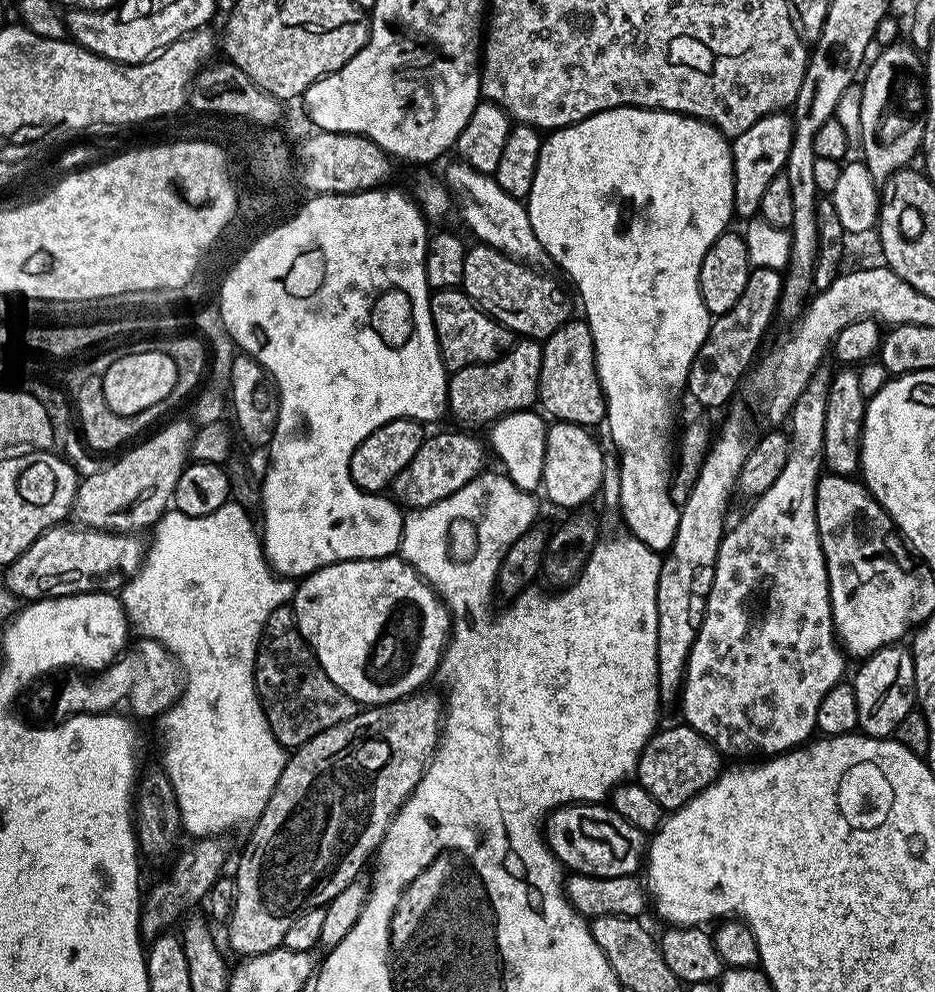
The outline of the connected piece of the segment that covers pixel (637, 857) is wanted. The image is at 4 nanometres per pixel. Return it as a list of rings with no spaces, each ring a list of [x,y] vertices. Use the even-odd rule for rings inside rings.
[[[604,802],[566,804],[549,815],[543,829],[544,839],[557,860],[569,873],[582,876],[618,878],[636,876],[646,860],[646,834],[630,826]]]

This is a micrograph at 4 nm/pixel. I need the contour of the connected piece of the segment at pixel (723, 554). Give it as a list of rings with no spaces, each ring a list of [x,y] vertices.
[[[824,366],[817,368],[810,378],[806,390],[802,390],[802,394],[794,402],[790,413],[792,432],[790,431],[788,457],[786,458],[786,466],[782,466],[782,474],[778,474],[778,479],[774,482],[774,486],[770,486],[770,490],[766,490],[751,501],[752,509],[733,528],[731,525],[725,531],[724,540],[720,543],[718,550],[716,573],[714,574],[712,589],[708,595],[708,605],[704,611],[702,626],[698,630],[698,638],[694,638],[690,658],[686,662],[684,687],[680,689],[678,701],[678,709],[680,708],[681,714],[684,715],[681,716],[683,723],[693,728],[698,734],[705,736],[714,745],[716,751],[725,757],[771,758],[780,755],[781,752],[790,752],[793,748],[801,747],[805,742],[811,741],[817,731],[816,719],[818,718],[818,706],[822,706],[822,698],[826,698],[826,694],[830,694],[830,690],[834,690],[834,686],[845,679],[844,660],[846,661],[846,656],[833,627],[828,571],[826,570],[824,551],[820,545],[818,526],[816,525],[816,486],[820,482],[824,468],[826,398],[832,381],[832,372],[829,369],[826,370],[826,368]]]

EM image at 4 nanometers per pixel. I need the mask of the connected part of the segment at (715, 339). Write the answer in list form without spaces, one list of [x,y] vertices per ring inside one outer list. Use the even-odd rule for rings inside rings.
[[[752,269],[752,273],[746,278],[746,290],[742,290],[742,298],[738,298],[738,302],[734,302],[734,306],[730,306],[726,314],[715,317],[712,325],[708,327],[706,342],[702,342],[690,366],[686,385],[689,397],[692,395],[704,408],[720,408],[735,394],[744,371],[746,376],[761,351],[760,343],[772,324],[772,315],[777,315],[783,289],[784,276],[781,269]]]

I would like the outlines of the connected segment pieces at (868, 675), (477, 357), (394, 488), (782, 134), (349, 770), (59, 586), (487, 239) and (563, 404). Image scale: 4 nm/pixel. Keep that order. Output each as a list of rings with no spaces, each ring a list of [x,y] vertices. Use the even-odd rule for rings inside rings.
[[[904,646],[880,648],[863,661],[856,672],[854,687],[858,698],[858,728],[863,735],[888,738],[895,733],[898,722],[914,711],[916,675],[911,651]]]
[[[441,288],[433,291],[428,301],[430,318],[434,322],[434,334],[440,347],[440,356],[444,359],[444,367],[449,373],[462,370],[467,364],[489,364],[491,360],[501,360],[516,345],[518,339],[516,333],[502,326],[502,322],[498,322],[493,316],[487,316],[460,288]]]
[[[456,431],[460,432],[436,432],[433,436],[431,433],[422,442],[418,454],[410,458],[410,466],[406,466],[406,470],[402,470],[402,474],[398,474],[391,482],[390,492],[397,504],[408,510],[434,506],[442,502],[442,498],[450,498],[450,494],[462,490],[462,486],[485,471],[485,441],[481,437],[480,441],[478,437],[471,436],[468,433],[471,431]]]
[[[787,111],[775,112],[766,118],[758,118],[746,134],[738,134],[732,145],[732,211],[737,217],[752,218],[762,206],[762,194],[770,186],[770,178],[781,175],[790,154],[792,141],[792,117]]]
[[[413,694],[405,696],[403,700],[396,700],[392,704],[377,704],[369,707],[367,710],[357,711],[354,718],[342,721],[338,726],[332,726],[329,730],[324,730],[321,734],[316,734],[314,738],[304,743],[300,748],[295,749],[283,766],[282,774],[274,786],[274,794],[266,802],[262,814],[251,825],[250,832],[252,837],[248,840],[248,848],[240,852],[240,861],[236,864],[234,871],[234,899],[232,902],[232,915],[227,921],[228,927],[228,944],[237,952],[237,957],[247,958],[266,954],[270,950],[281,947],[286,938],[290,926],[306,910],[323,908],[332,901],[334,894],[346,890],[350,882],[354,882],[361,875],[364,863],[373,859],[374,853],[379,849],[381,842],[384,840],[386,830],[392,824],[392,819],[396,812],[405,801],[408,800],[409,794],[416,788],[418,782],[424,776],[425,770],[428,769],[428,763],[432,761],[432,756],[436,753],[436,746],[440,743],[440,733],[442,731],[442,700],[436,696],[424,696],[425,694]]]
[[[68,526],[47,528],[29,548],[22,550],[22,554],[18,554],[18,558],[14,558],[14,562],[10,562],[3,569],[3,587],[7,588],[13,597],[21,596],[21,601],[31,602],[53,596],[77,596],[83,592],[115,593],[132,581],[134,574],[144,562],[146,544],[145,541],[140,541],[139,535],[126,532],[101,532],[83,526],[64,527]]]
[[[455,162],[448,164],[442,171],[442,179],[448,191],[454,197],[458,216],[464,219],[464,224],[476,235],[481,244],[505,252],[515,260],[525,261],[533,266],[544,266],[549,263],[542,242],[534,234],[534,226],[530,226],[527,207],[521,201],[515,200],[502,186],[498,186],[495,175],[474,170],[469,164]]]
[[[583,319],[568,320],[543,341],[538,404],[556,422],[565,420],[589,430],[595,429],[595,424],[605,423],[606,402],[596,373],[594,338],[590,326]]]

